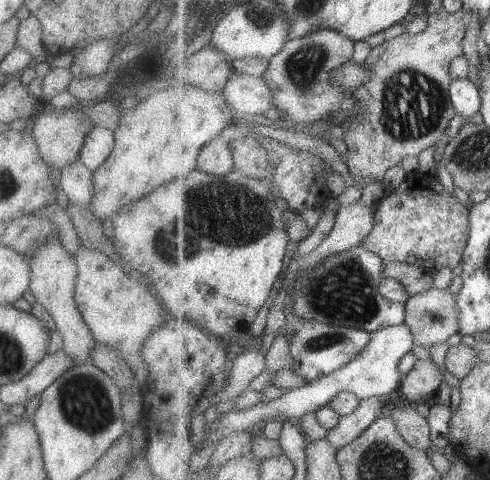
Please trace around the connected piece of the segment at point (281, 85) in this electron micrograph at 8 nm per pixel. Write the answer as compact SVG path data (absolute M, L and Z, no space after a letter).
M330 28L311 32L308 36L295 38L284 44L284 48L270 59L270 66L262 76L270 88L274 90L274 106L282 110L283 116L281 118L283 120L290 120L295 124L311 124L327 116L328 124L331 123L334 126L334 124L338 124L338 121L341 126L341 123L348 122L348 120L360 120L360 116L368 114L368 112L362 112L364 104L354 98L355 90L344 90L332 82L332 72L352 60L354 46L356 46L354 40L350 40L348 36L344 36L336 30L330 30Z

